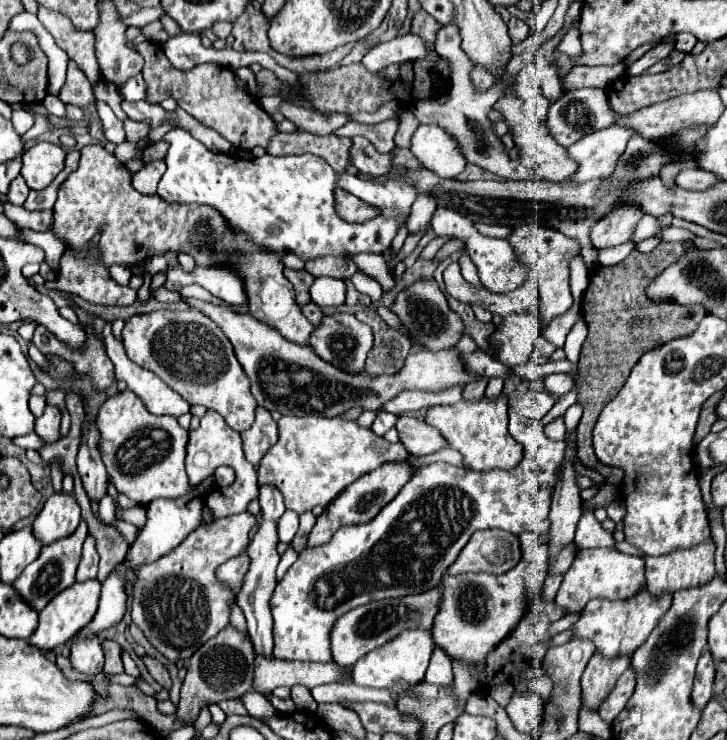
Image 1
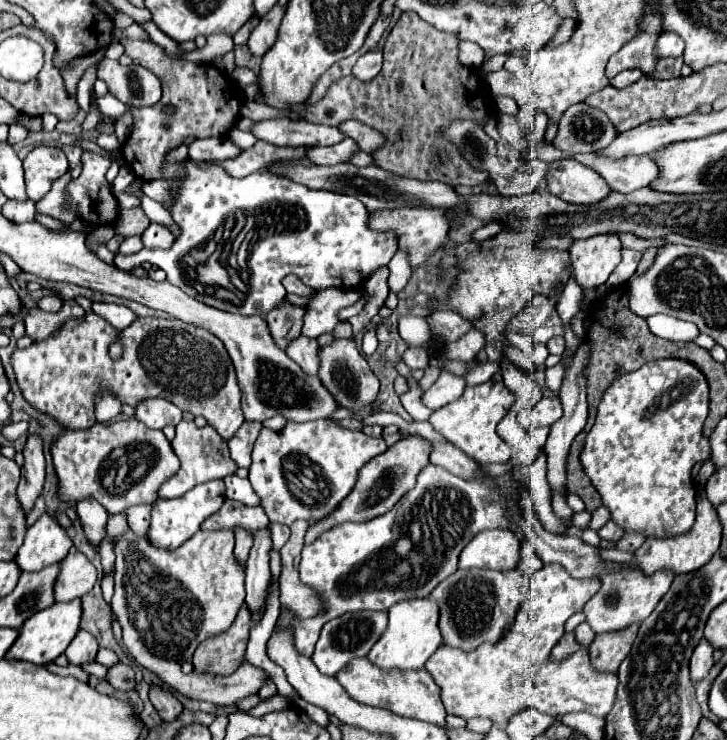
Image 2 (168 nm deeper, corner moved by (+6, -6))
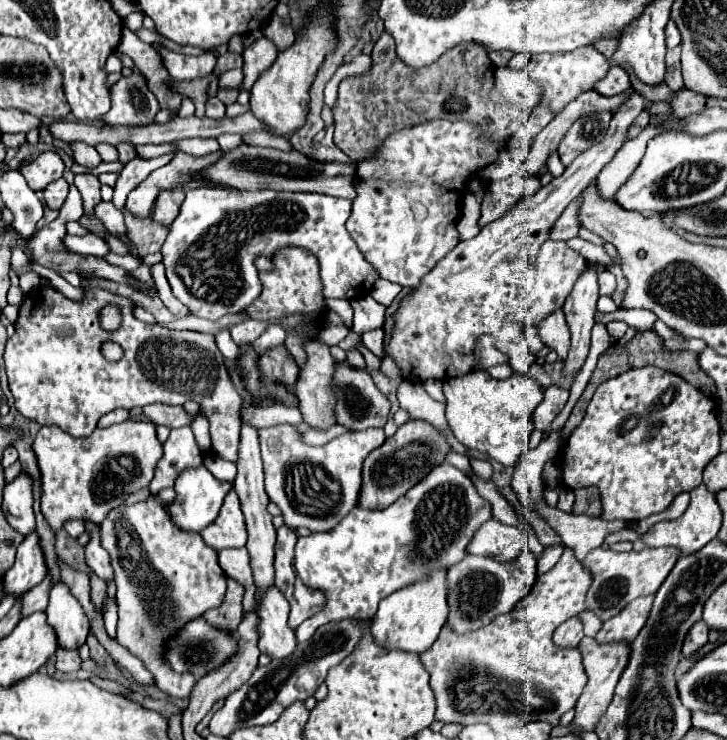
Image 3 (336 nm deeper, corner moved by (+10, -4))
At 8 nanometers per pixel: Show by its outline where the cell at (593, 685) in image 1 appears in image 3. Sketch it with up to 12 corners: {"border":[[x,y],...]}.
{"border":[[653,595],[633,599],[603,623],[597,641],[631,643],[649,617]]}

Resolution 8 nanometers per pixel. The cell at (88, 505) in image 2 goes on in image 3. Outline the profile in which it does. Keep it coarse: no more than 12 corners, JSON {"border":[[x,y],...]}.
{"border":[[87,523],[91,535],[85,547],[89,569],[103,581],[113,581],[109,553],[99,543],[97,525]]}

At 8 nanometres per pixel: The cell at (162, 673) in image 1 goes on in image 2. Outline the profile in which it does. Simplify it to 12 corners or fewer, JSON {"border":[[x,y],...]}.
{"border":[[151,685],[149,699],[163,721],[175,719],[183,705],[165,685]]}

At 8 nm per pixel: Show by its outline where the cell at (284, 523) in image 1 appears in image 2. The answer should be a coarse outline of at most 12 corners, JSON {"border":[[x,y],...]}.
{"border":[[273,523],[273,547],[280,551],[289,539],[287,525]]}

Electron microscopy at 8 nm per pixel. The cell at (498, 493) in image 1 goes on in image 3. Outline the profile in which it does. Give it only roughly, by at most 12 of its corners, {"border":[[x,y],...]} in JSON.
{"border":[[443,463],[389,509],[299,537],[325,607],[371,619],[389,593],[467,555],[489,503]]}

